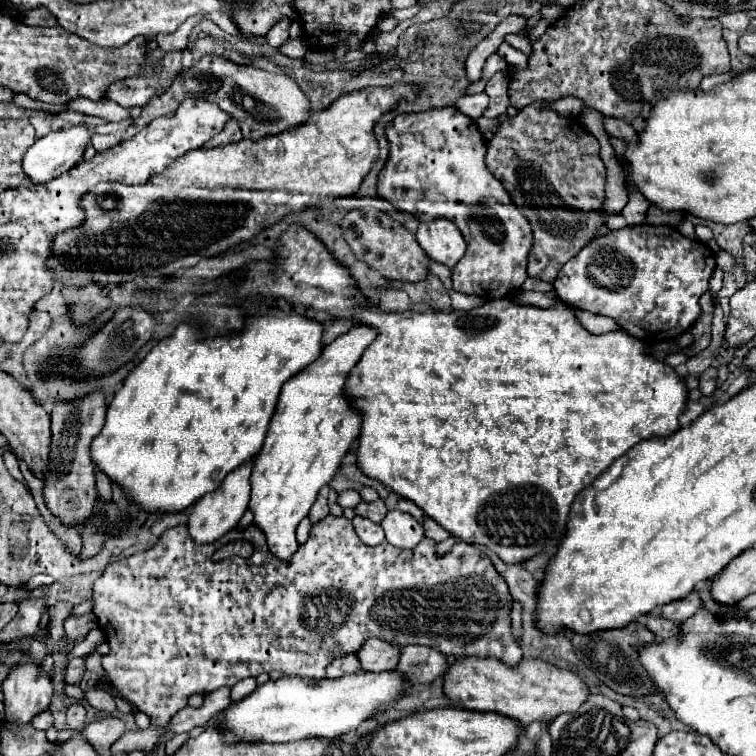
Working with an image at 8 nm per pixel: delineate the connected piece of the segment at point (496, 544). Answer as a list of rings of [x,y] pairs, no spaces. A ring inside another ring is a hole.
[[[291,226],[283,236],[281,236],[281,246],[279,246],[279,256],[277,256],[279,264],[283,264],[283,276],[275,278],[273,270],[275,270],[275,262],[253,262],[242,270],[243,280],[237,287],[226,287],[225,289],[217,289],[211,294],[198,296],[195,306],[183,313],[181,318],[167,330],[159,330],[159,326],[153,322],[153,318],[145,312],[141,312],[139,308],[135,310],[134,306],[121,308],[115,312],[113,320],[107,322],[97,336],[93,336],[81,350],[77,350],[75,358],[77,358],[77,366],[75,368],[67,368],[63,366],[61,370],[67,374],[105,374],[111,370],[117,370],[123,364],[129,364],[133,360],[133,356],[141,350],[143,344],[147,344],[151,338],[165,338],[171,336],[173,328],[187,320],[187,318],[198,318],[203,326],[207,326],[207,332],[233,332],[239,330],[241,324],[244,324],[245,316],[248,314],[239,310],[239,304],[244,301],[245,296],[260,294],[266,298],[278,299],[287,298],[293,304],[303,304],[307,308],[315,308],[315,310],[327,310],[331,316],[337,318],[355,318],[363,324],[375,326],[379,330],[377,340],[363,352],[363,358],[359,360],[357,368],[351,370],[349,380],[347,380],[347,392],[351,402],[361,410],[363,414],[363,426],[361,426],[361,436],[359,436],[359,448],[357,448],[357,464],[359,468],[383,482],[385,486],[389,486],[393,492],[397,492],[403,498],[409,498],[411,502],[415,502],[419,508],[423,508],[423,512],[427,516],[431,516],[433,520],[437,520],[445,530],[449,530],[453,536],[461,538],[463,542],[469,544],[483,544],[489,550],[497,552],[497,556],[501,560],[505,560],[507,564],[521,564],[537,554],[543,552],[555,552],[561,538],[565,536],[567,530],[567,516],[571,510],[571,504],[575,500],[575,496],[587,488],[593,478],[601,476],[619,456],[623,456],[629,448],[633,448],[635,444],[639,444],[645,438],[653,438],[653,436],[663,436],[663,434],[673,434],[675,430],[679,430],[679,416],[683,414],[685,406],[687,406],[687,384],[683,382],[683,378],[675,372],[675,368],[671,368],[669,364],[653,358],[647,352],[647,346],[629,336],[625,330],[615,330],[615,332],[607,332],[607,334],[591,334],[587,332],[577,318],[573,316],[573,312],[565,306],[555,306],[555,308],[535,308],[535,306],[517,306],[513,304],[509,298],[501,298],[501,300],[491,300],[479,308],[473,310],[451,310],[451,312],[393,312],[393,314],[385,314],[385,312],[369,312],[369,310],[361,310],[361,306],[365,304],[365,298],[361,296],[361,292],[355,288],[355,282],[351,280],[349,272],[337,264],[337,260],[327,252],[327,248],[305,228],[301,226]],[[231,295],[235,295],[236,301],[231,301]]]

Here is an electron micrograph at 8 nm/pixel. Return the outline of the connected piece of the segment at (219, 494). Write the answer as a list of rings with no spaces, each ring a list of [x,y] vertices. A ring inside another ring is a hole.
[[[253,462],[241,464],[237,470],[233,470],[225,476],[221,486],[213,494],[205,494],[201,500],[197,500],[193,504],[187,526],[189,526],[189,534],[195,542],[199,542],[199,544],[215,542],[239,524],[239,520],[245,514],[245,510],[249,508],[249,500],[251,500],[251,472],[253,472],[251,466],[253,466]]]

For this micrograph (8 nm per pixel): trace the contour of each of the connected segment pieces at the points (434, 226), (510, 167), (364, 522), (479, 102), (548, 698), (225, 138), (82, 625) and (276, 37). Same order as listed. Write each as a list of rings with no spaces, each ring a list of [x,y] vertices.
[[[447,218],[421,222],[417,230],[417,242],[427,252],[429,258],[449,268],[453,268],[467,250],[461,230]]]
[[[541,102],[523,108],[517,116],[503,120],[499,132],[491,138],[485,156],[487,170],[503,184],[517,206],[565,206],[593,210],[593,192],[605,190],[605,164],[599,158],[599,142],[585,130],[579,118],[561,118]]]
[[[355,516],[353,518],[353,526],[355,526],[355,532],[357,536],[367,544],[367,546],[377,546],[381,542],[385,542],[385,534],[383,534],[383,528],[367,518],[361,518],[361,516]]]
[[[485,92],[481,94],[471,94],[471,96],[463,96],[459,102],[457,102],[457,110],[463,112],[465,116],[477,120],[481,118],[483,110],[489,106],[489,96]]]
[[[469,656],[469,658],[449,664],[449,670],[445,676],[445,694],[453,702],[463,702],[463,706],[467,710],[499,712],[503,716],[521,720],[523,726],[527,726],[531,722],[553,722],[559,714],[577,712],[577,708],[581,708],[581,704],[585,704],[585,700],[591,696],[589,686],[577,674],[573,674],[569,670],[559,670],[557,666],[553,666],[549,662],[523,658],[523,662],[517,668],[511,668],[495,658],[475,658],[475,656]]]
[[[229,120],[229,122],[225,124],[225,128],[223,128],[213,140],[209,140],[209,144],[203,144],[203,148],[207,150],[207,148],[223,146],[223,144],[233,144],[233,142],[239,142],[239,140],[243,140],[241,128],[239,128],[239,124],[237,124],[235,120]]]
[[[83,614],[83,616],[69,616],[65,620],[65,646],[71,648],[75,646],[75,642],[83,636],[87,636],[87,632],[91,628],[95,628],[97,618],[93,614]]]
[[[281,18],[269,32],[267,32],[267,44],[273,48],[279,48],[283,42],[289,40],[289,26],[291,20],[289,18]]]

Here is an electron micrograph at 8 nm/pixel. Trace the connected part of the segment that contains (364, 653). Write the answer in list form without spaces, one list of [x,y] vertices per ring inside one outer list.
[[[369,638],[357,656],[361,658],[363,670],[369,672],[383,672],[383,670],[395,670],[399,664],[399,646],[393,646],[379,638]]]

